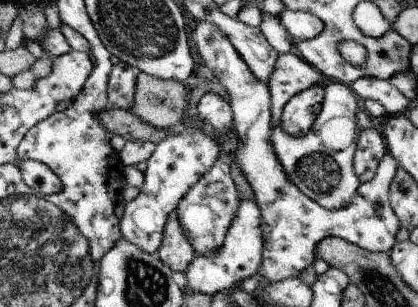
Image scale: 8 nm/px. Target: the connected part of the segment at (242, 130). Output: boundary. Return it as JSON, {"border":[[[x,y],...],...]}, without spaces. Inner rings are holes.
{"border":[[[201,21],[193,31],[195,51],[204,65],[212,70],[221,86],[229,95],[235,125],[239,134],[239,147],[233,155],[234,161],[247,179],[254,200],[262,214],[263,260],[261,274],[269,282],[297,278],[316,259],[317,245],[327,237],[337,237],[349,244],[357,245],[369,252],[389,254],[396,245],[400,222],[389,202],[390,188],[398,171],[395,159],[386,154],[377,167],[375,176],[360,185],[352,201],[340,210],[325,210],[297,187],[294,187],[276,159],[271,138],[272,125],[271,91],[268,85],[252,73],[251,67],[217,25]]]}

